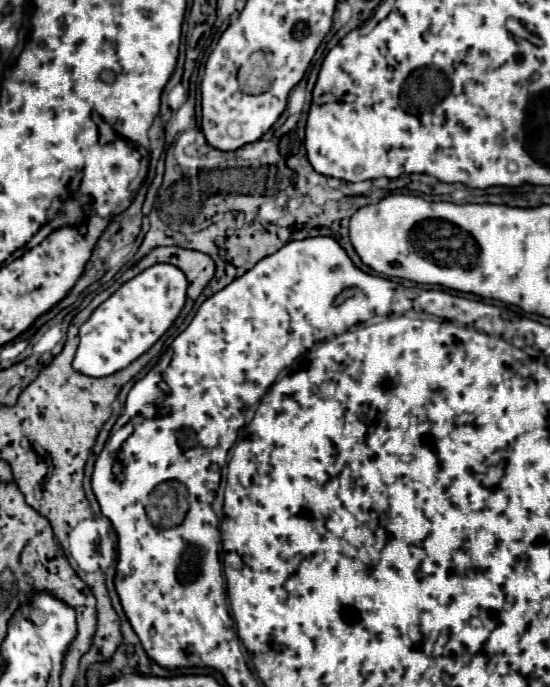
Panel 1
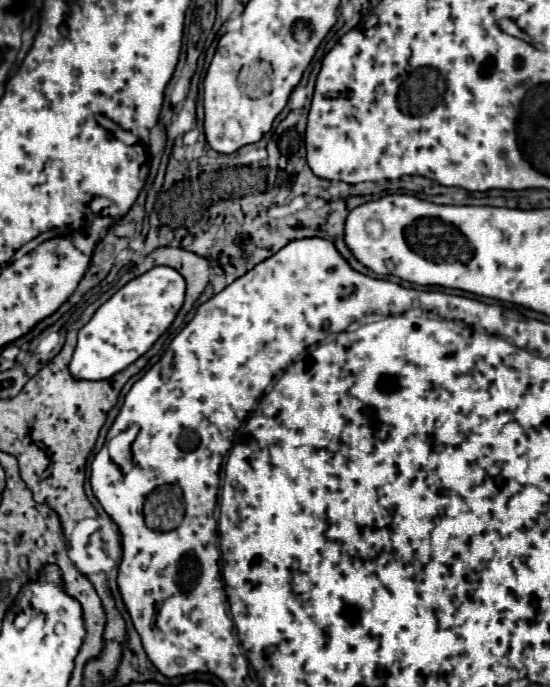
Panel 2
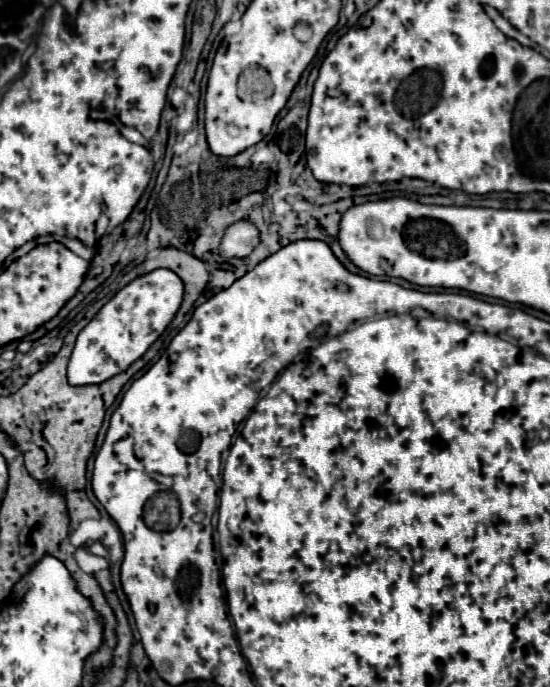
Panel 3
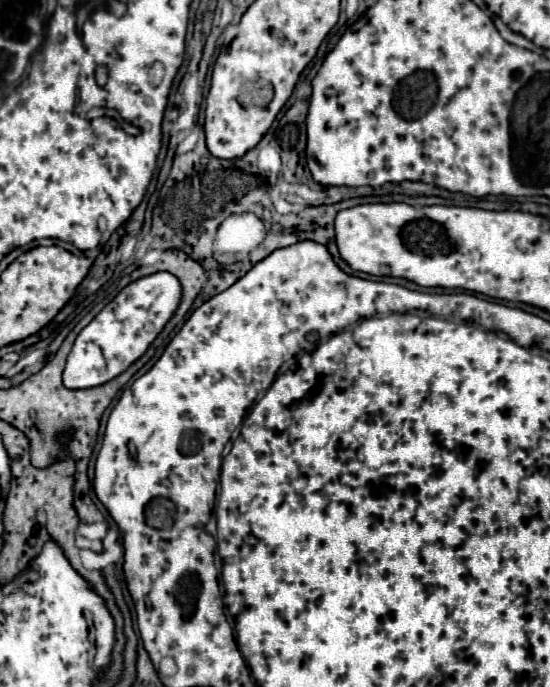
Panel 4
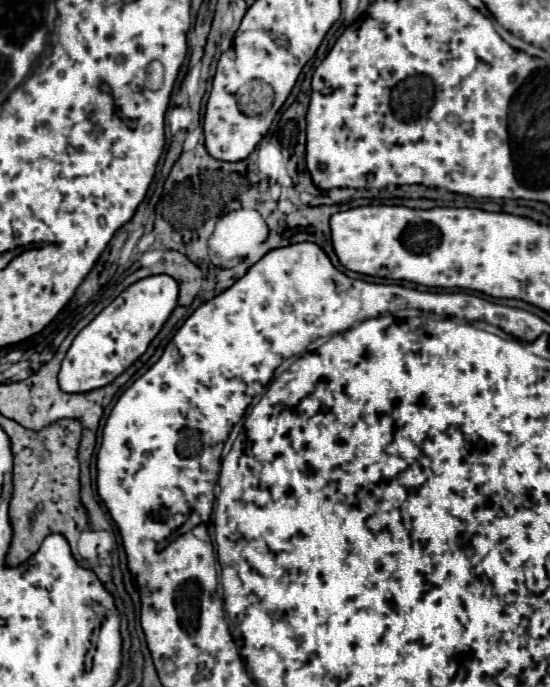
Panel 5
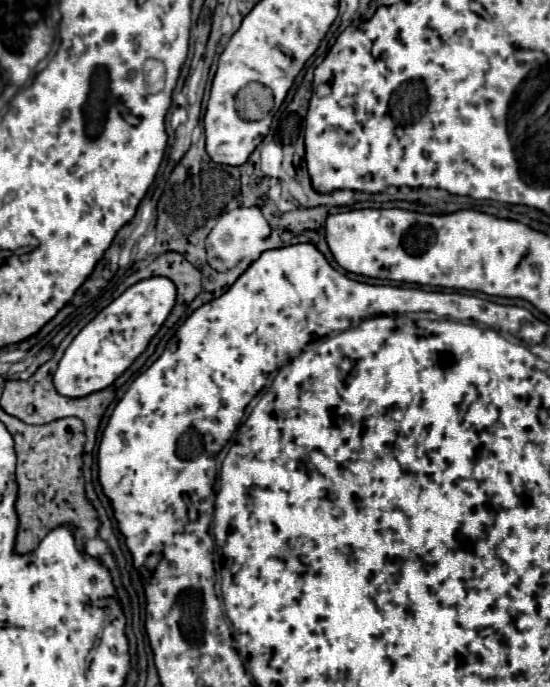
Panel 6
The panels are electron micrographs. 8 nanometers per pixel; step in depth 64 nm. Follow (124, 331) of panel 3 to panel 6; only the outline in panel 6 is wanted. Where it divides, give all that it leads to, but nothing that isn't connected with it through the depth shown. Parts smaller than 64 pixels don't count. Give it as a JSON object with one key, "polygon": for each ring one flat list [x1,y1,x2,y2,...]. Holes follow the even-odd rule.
{"polygon":[[164,276,140,280,108,304,64,352,54,374,54,386,62,396,80,398,110,386,148,346,176,302,176,286]]}

